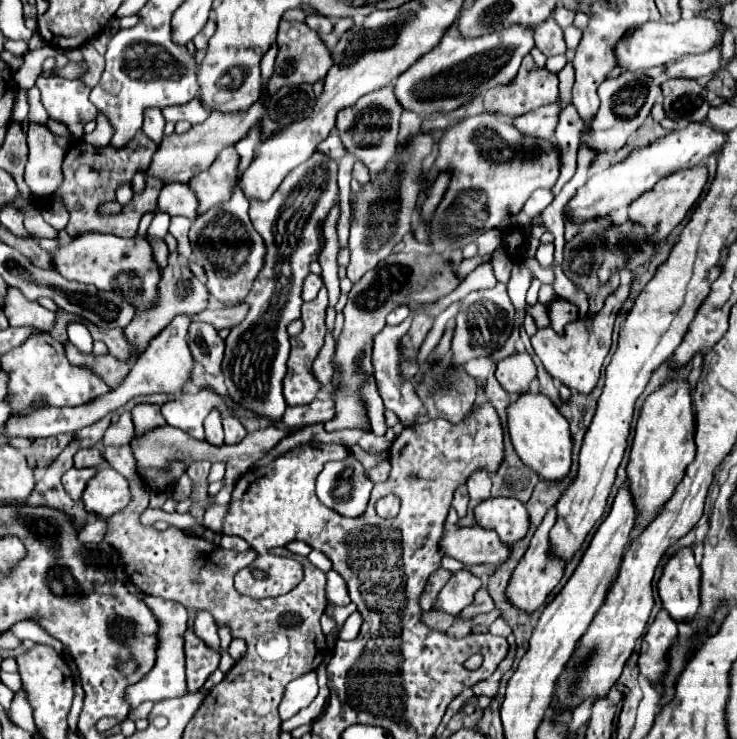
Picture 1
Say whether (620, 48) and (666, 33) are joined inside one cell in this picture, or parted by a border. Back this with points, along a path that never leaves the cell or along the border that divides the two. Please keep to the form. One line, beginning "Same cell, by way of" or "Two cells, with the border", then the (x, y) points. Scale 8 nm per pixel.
Same cell, by way of (622, 46)

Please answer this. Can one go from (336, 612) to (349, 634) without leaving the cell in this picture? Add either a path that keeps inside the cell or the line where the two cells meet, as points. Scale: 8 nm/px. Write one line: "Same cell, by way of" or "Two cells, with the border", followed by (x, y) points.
Two cells, with the border (340, 632), (341, 628), (347, 621), (347, 618), (354, 611), (357, 611)

